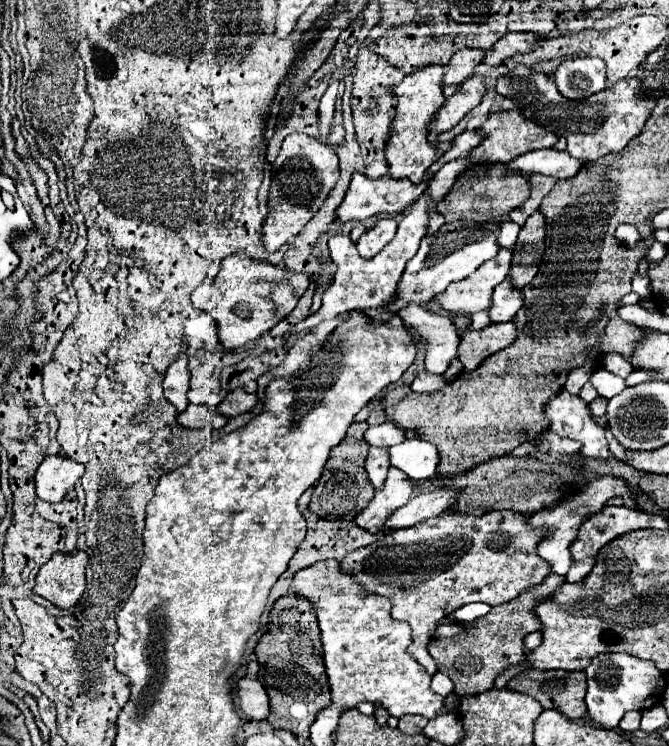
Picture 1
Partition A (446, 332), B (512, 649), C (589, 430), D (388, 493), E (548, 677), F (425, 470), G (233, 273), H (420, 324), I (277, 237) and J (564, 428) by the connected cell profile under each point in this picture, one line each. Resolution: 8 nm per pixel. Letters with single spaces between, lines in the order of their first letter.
A H
B
C J
D
E
F
G
I

